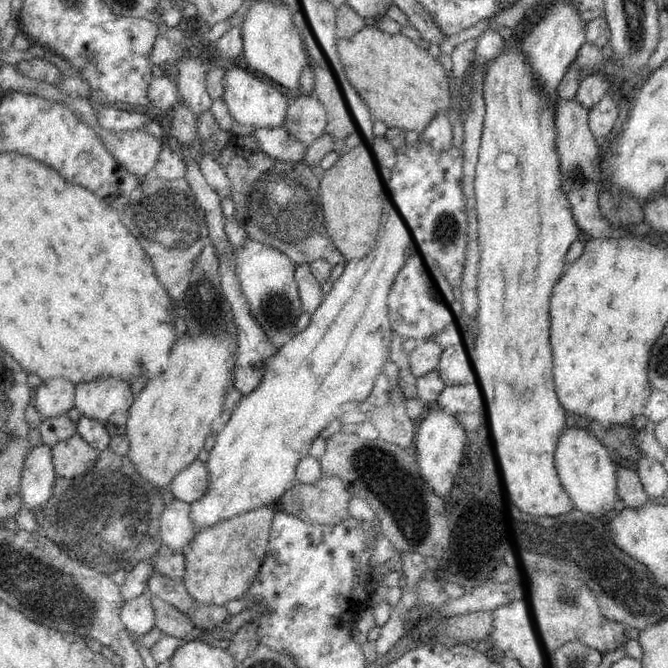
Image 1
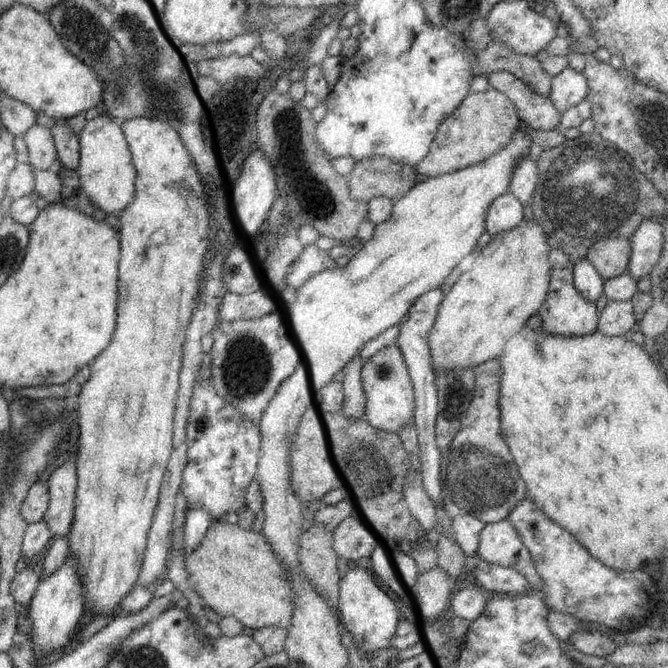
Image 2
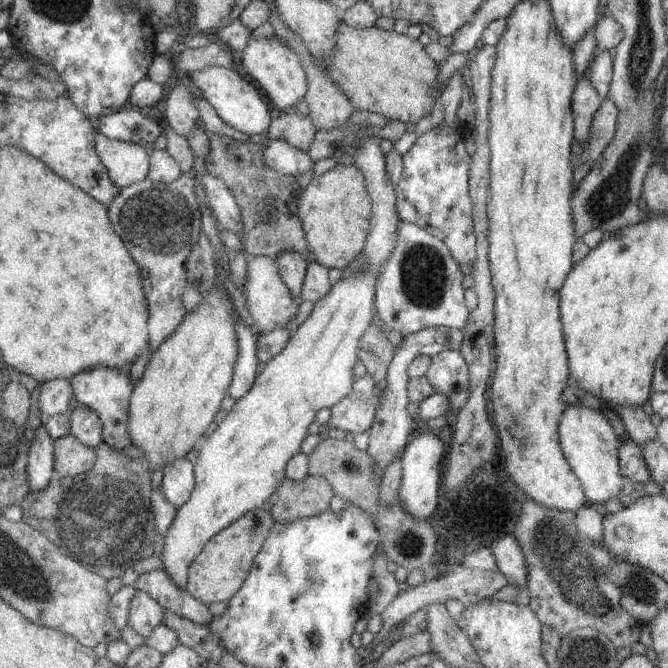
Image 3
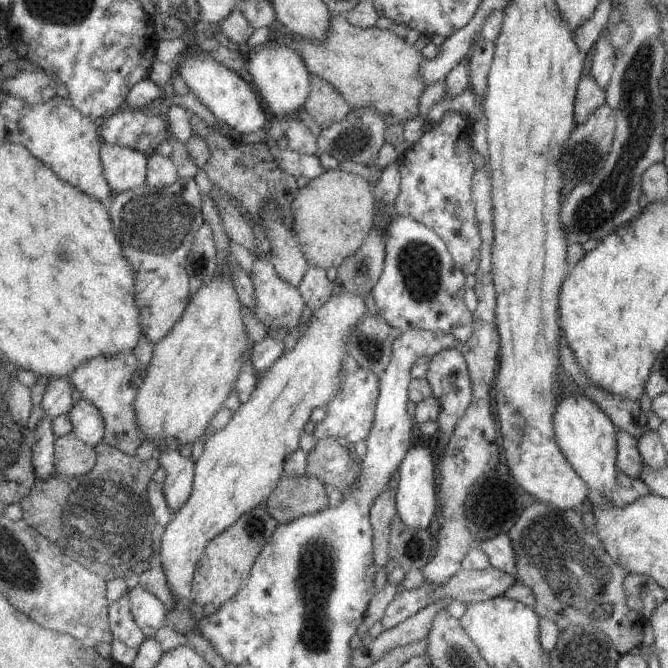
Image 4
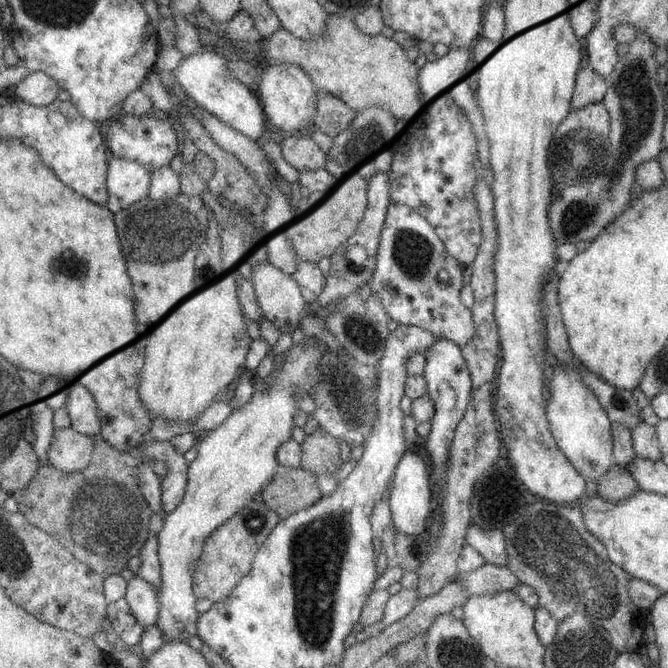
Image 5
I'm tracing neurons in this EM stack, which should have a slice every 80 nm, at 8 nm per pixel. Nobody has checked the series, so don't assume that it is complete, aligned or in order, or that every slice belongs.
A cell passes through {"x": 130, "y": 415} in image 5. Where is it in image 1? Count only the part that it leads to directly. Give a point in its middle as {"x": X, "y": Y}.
{"x": 106, "y": 400}

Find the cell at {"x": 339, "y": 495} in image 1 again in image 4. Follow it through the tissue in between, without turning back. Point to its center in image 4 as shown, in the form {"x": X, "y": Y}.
{"x": 294, "y": 498}

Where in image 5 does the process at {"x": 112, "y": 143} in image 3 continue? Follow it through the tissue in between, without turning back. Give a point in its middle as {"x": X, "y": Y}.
{"x": 128, "y": 182}

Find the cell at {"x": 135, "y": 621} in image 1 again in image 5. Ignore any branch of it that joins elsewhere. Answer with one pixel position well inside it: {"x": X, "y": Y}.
{"x": 142, "y": 600}

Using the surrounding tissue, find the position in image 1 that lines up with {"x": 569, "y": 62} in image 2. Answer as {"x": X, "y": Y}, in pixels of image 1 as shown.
{"x": 145, "y": 641}

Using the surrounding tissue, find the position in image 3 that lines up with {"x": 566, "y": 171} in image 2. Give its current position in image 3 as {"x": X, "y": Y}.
{"x": 127, "y": 534}

